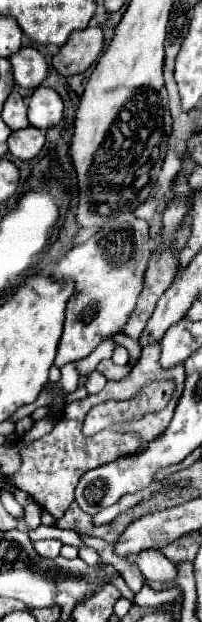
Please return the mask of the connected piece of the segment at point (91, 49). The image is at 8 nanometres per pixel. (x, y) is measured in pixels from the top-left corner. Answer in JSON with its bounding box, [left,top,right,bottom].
[52,27,104,75]

